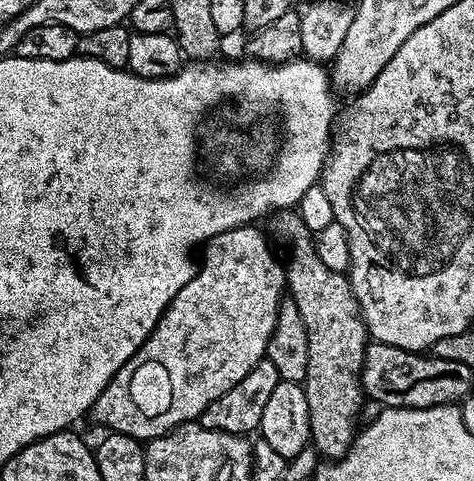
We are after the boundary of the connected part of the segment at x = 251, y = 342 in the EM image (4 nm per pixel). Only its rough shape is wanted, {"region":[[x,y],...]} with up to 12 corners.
{"region":[[254,224],[205,243],[90,408],[159,438],[265,359],[286,267]]}

